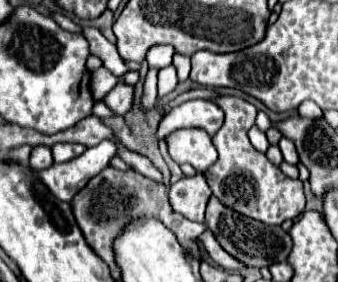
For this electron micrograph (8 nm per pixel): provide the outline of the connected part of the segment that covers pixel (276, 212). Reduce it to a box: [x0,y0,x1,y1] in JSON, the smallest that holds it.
[205,96,305,224]

